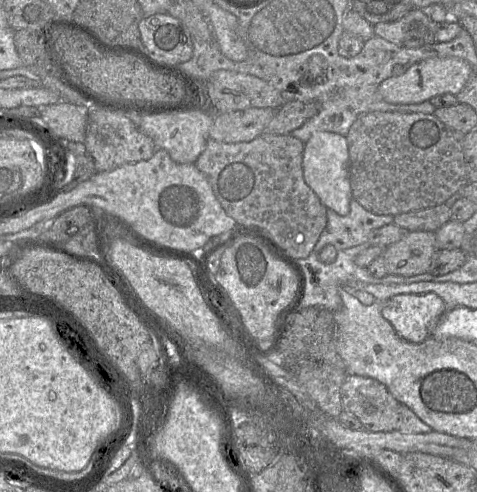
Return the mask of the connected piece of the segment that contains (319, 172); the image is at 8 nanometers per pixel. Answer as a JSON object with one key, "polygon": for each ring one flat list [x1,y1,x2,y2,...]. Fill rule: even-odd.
{"polygon":[[327,131,314,132,304,146,303,178,326,208,334,210,339,215,347,215,353,196,349,179,349,151,346,137]]}

